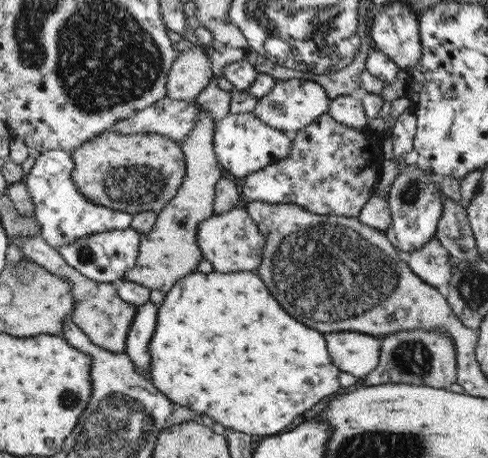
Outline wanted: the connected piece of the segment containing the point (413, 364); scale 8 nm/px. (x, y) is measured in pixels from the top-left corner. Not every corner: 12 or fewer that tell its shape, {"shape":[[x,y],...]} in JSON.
{"shape":[[441,330],[382,336],[365,387],[447,389],[455,346]]}

